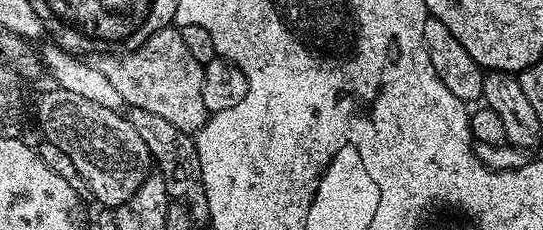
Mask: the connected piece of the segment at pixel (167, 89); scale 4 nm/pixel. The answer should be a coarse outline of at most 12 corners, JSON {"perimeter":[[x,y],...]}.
{"perimeter":[[179,28],[98,66],[125,106],[195,135],[204,65]]}

